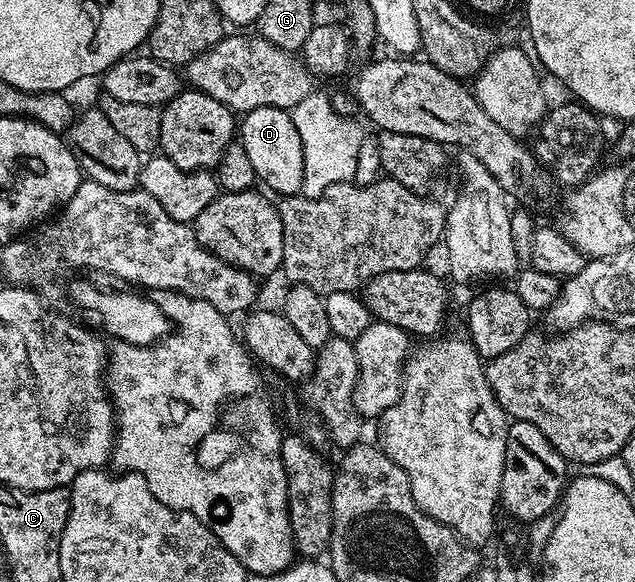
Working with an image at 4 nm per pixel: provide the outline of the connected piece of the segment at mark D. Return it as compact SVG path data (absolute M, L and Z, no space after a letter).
M260 106L244 114L239 125L239 137L247 149L258 180L277 195L295 195L301 191L303 173L303 147L295 129L292 114L282 107Z

